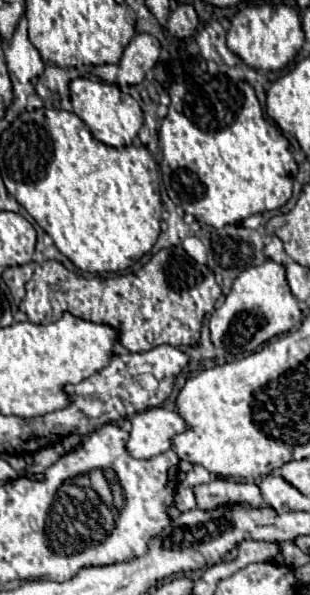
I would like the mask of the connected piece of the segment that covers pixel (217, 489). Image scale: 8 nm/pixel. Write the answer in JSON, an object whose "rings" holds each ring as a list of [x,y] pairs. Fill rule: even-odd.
{"rings":[[[217,477],[205,485],[197,485],[193,491],[197,497],[197,507],[203,511],[213,511],[217,507],[235,503],[249,507],[259,507],[263,503],[263,497],[259,495],[259,487],[255,483],[239,483],[223,477]]]}

